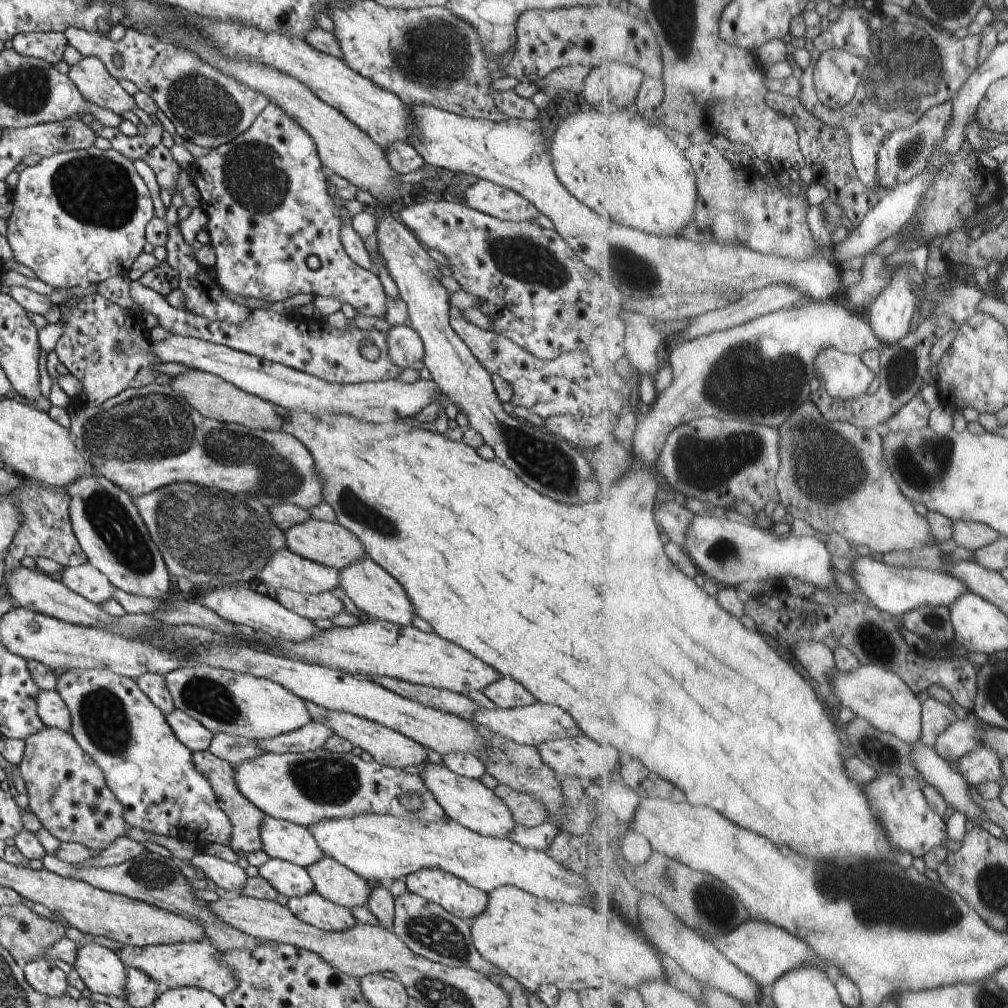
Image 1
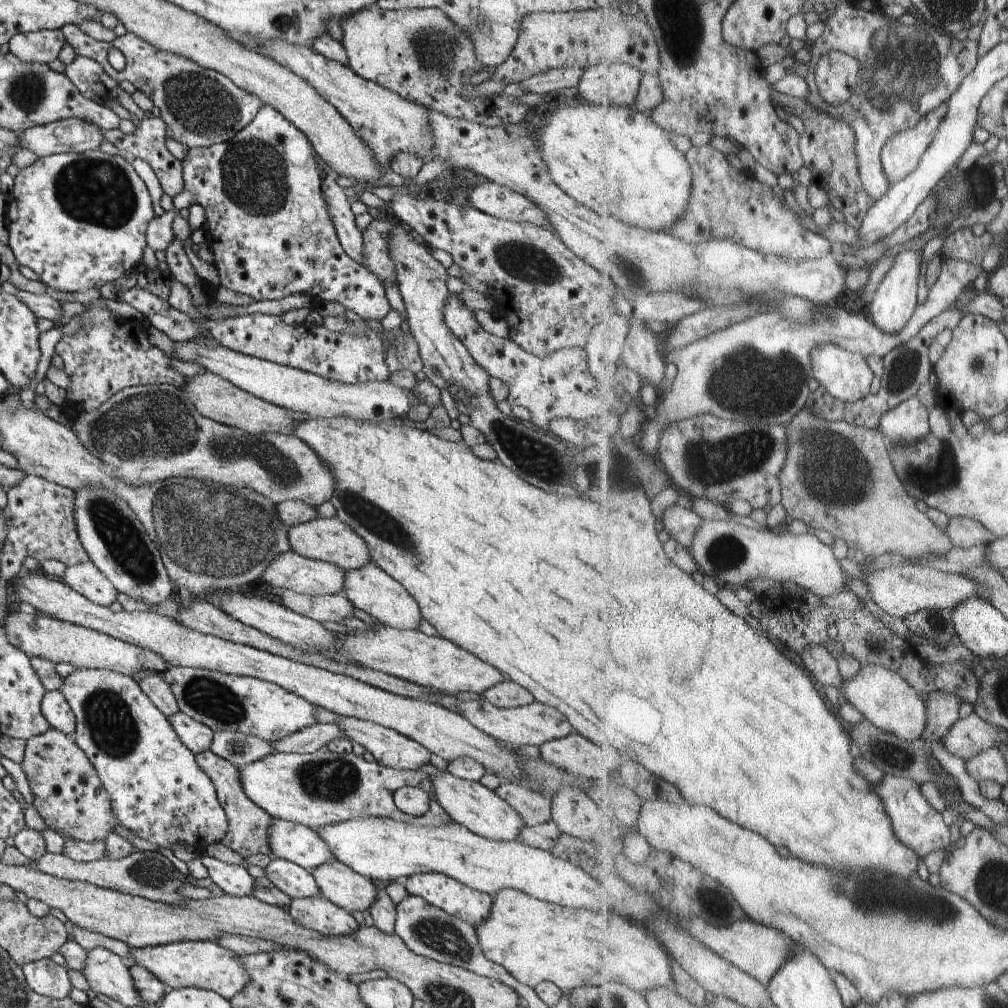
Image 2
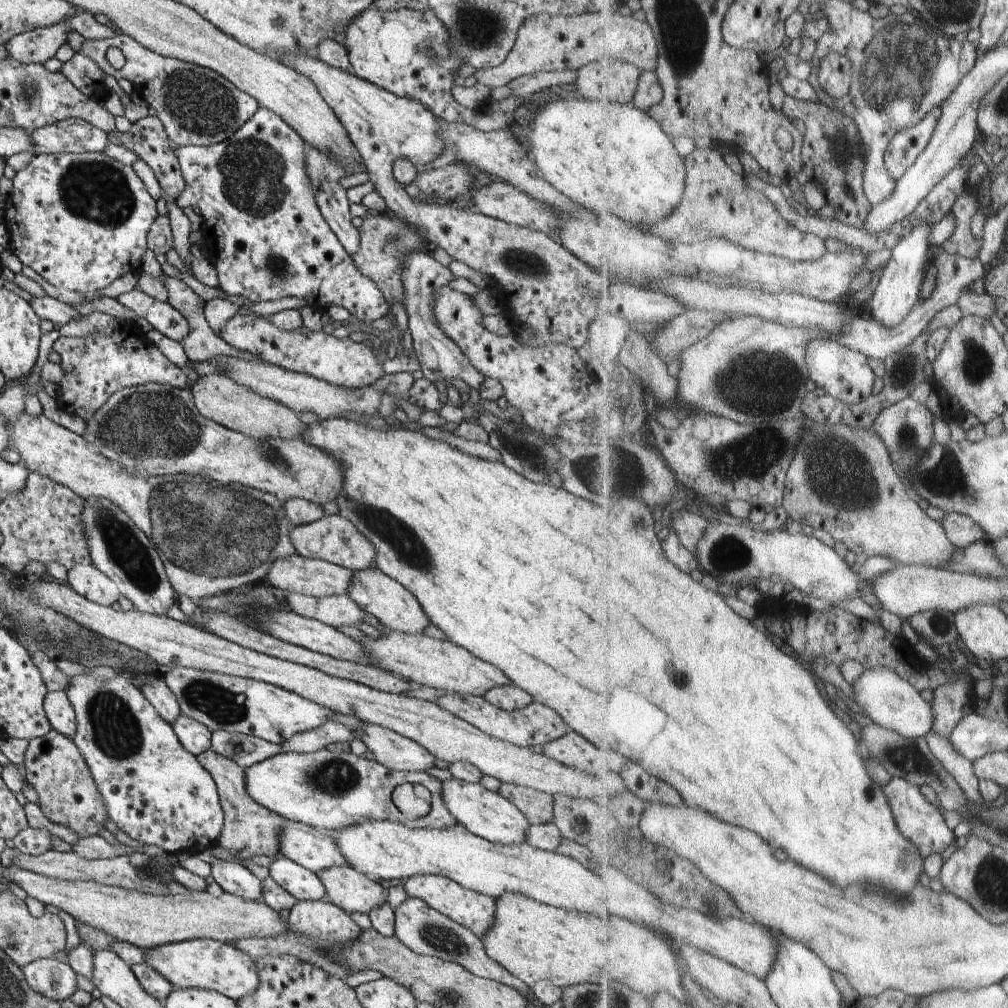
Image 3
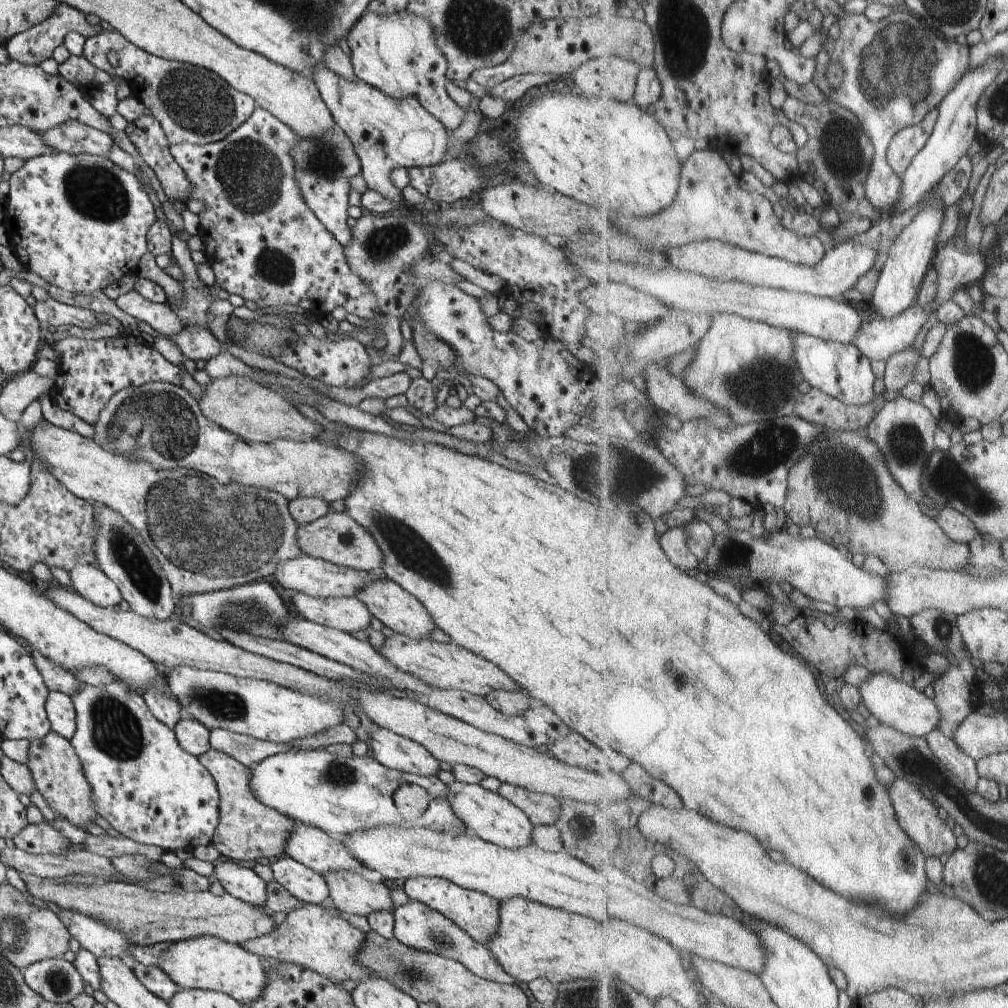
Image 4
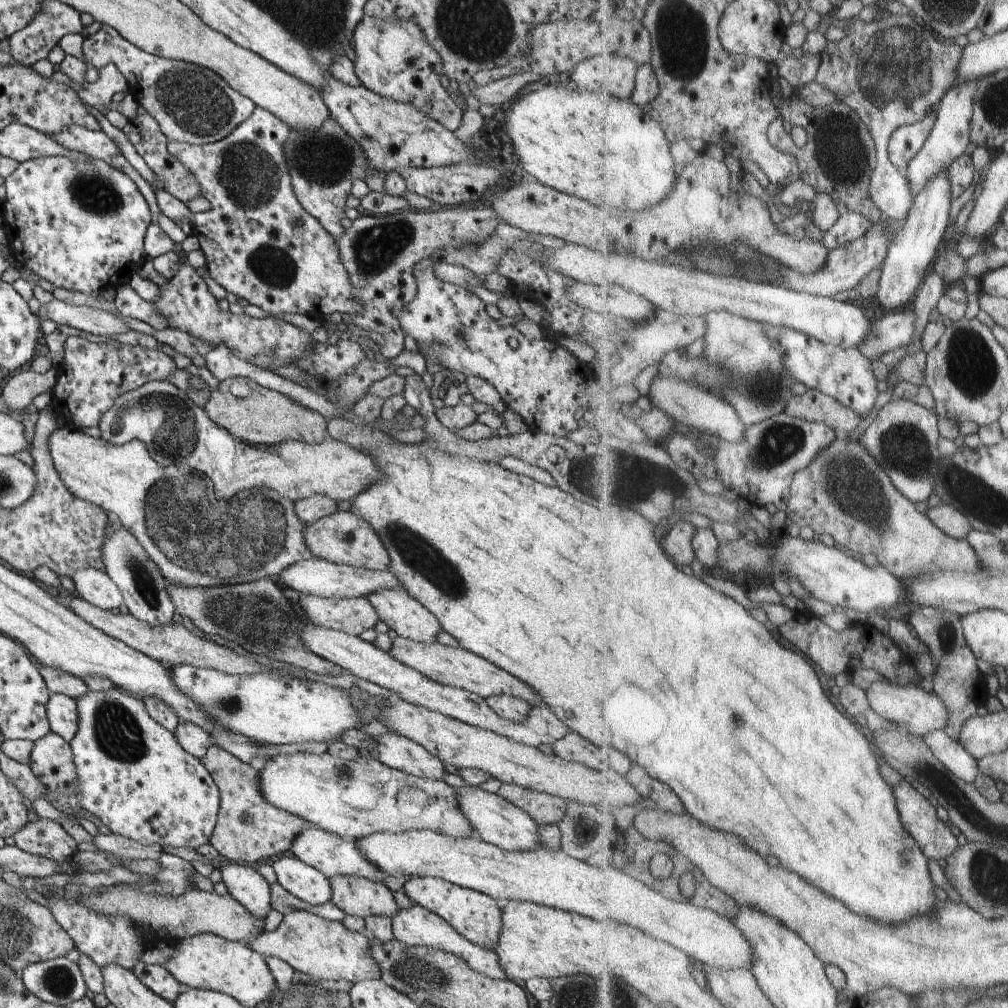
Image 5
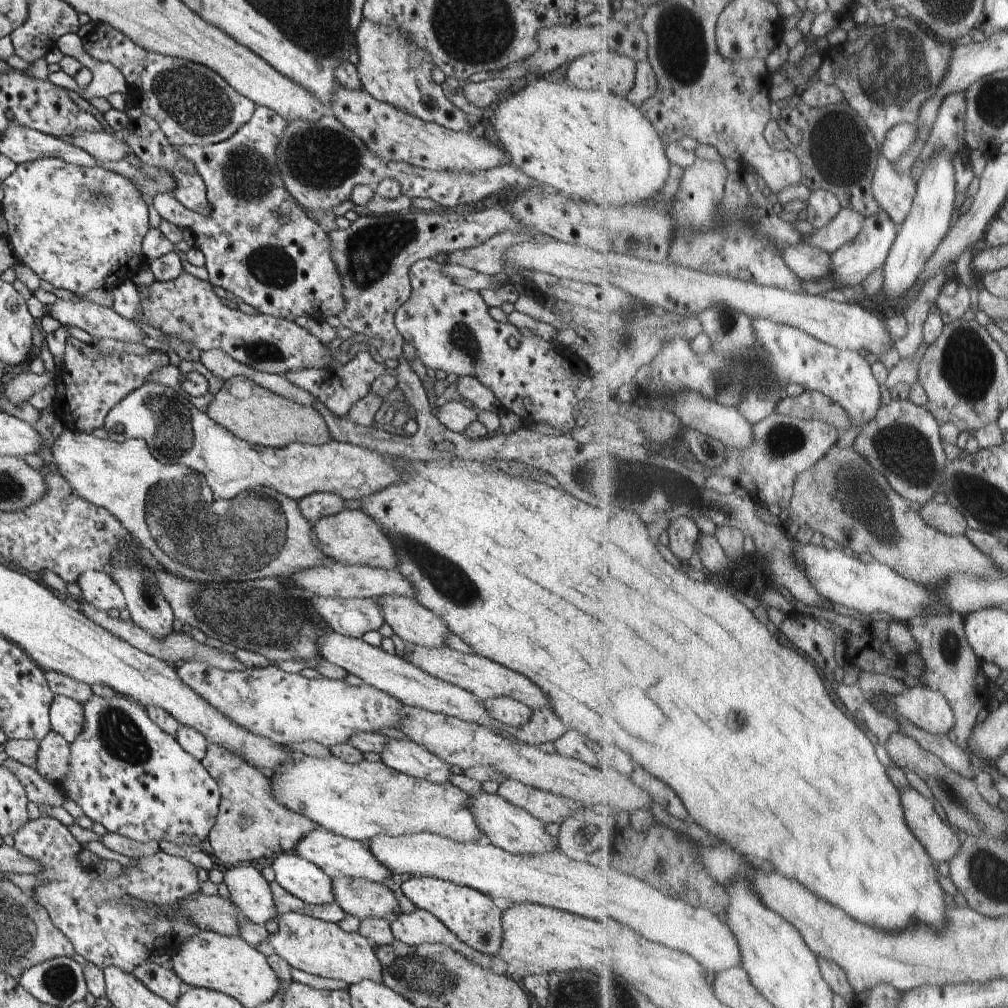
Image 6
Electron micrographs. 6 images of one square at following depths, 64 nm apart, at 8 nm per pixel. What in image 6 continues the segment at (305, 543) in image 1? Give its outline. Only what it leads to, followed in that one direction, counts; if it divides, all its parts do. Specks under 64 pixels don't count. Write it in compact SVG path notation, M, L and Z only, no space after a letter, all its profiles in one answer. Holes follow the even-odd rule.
M342 510L317 520L312 526L314 544L326 554L329 559L343 565L366 565L384 570L396 569L396 552L390 544L390 537L380 530L371 516L366 516L361 510Z

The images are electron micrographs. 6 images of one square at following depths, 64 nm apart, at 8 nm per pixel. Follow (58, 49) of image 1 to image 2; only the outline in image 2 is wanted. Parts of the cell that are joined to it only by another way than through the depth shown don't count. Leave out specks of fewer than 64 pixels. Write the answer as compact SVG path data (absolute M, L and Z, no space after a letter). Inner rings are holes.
M39 30L20 33L9 42L9 52L22 62L49 64L58 58L58 52L66 44L64 33L60 30Z

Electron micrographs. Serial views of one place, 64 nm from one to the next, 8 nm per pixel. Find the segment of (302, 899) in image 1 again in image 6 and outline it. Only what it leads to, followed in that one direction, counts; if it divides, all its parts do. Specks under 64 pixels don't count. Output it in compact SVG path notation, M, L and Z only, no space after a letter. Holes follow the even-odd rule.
M287 912L279 915L278 930L270 933L268 938L261 938L253 947L264 956L278 954L292 968L298 968L314 976L344 980L353 985L368 979L382 983L382 964L376 958L375 946L360 933L349 933L342 930L337 923L326 922L308 914Z

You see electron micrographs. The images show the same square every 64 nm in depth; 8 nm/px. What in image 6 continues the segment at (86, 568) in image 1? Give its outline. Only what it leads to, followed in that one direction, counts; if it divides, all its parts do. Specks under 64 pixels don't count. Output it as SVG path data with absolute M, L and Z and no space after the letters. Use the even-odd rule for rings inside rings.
M88 570L78 576L77 584L82 592L82 600L86 600L98 610L127 608L124 593L116 581L104 572Z

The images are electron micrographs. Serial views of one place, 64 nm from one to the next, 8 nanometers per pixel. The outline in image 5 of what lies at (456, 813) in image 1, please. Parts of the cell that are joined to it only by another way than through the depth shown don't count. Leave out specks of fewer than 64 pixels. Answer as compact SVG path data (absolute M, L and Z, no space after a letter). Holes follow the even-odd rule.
M471 785L455 788L458 794L458 808L470 821L476 836L486 842L495 844L498 848L506 851L534 850L542 847L539 824L536 824L524 810L518 808L514 803L502 798L498 793L484 790L481 786Z

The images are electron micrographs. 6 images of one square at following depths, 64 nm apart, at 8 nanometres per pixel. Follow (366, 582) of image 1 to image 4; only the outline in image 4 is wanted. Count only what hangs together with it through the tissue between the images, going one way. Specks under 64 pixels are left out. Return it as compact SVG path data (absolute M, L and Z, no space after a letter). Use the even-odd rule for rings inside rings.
M377 577L366 588L358 590L355 597L370 610L372 616L384 624L388 632L404 634L418 640L418 638L430 637L430 632L436 627L432 616L428 614L422 603L415 596L406 592L402 586L386 577Z

